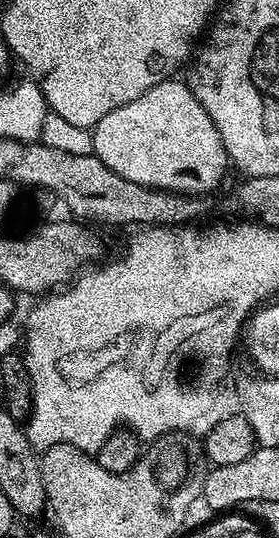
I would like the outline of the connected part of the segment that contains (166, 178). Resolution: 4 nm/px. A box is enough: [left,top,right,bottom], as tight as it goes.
[91,78,230,193]

